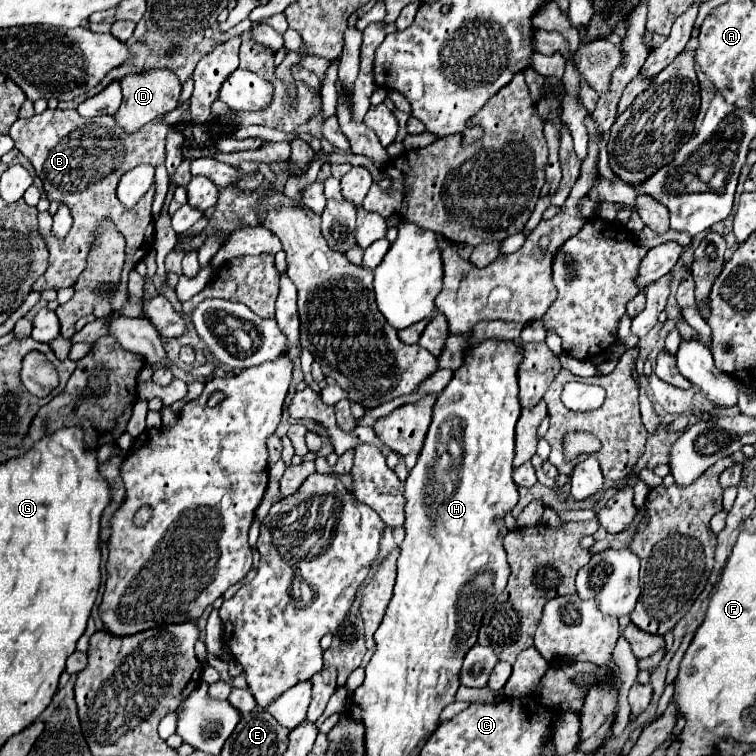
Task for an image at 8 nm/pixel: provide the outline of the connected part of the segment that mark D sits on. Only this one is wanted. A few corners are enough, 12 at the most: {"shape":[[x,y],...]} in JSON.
{"shape":[[169,68],[127,74],[115,120],[129,134],[171,112],[181,82]]}

